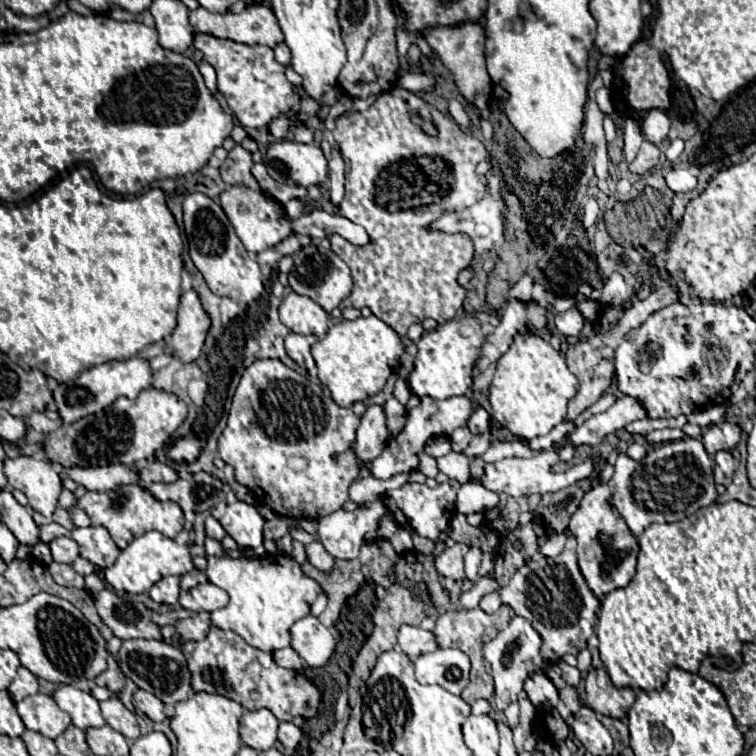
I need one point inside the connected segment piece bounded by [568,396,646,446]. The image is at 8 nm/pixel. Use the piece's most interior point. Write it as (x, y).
(627, 409)

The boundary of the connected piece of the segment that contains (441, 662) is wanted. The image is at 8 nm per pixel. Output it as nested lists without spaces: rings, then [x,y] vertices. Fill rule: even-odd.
[[[438,648],[432,654],[422,654],[414,662],[414,670],[420,684],[438,684],[452,694],[460,694],[468,684],[470,660],[458,648]]]

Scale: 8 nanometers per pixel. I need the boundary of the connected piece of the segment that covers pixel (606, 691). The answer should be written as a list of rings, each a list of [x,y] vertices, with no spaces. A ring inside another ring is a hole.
[[[592,668],[586,676],[586,704],[604,716],[610,718],[626,718],[630,706],[634,704],[632,688],[616,688],[606,670]]]

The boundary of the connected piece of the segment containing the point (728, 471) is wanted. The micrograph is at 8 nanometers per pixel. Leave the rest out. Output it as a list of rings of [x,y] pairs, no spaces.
[[[722,450],[714,456],[714,462],[716,462],[716,466],[714,466],[716,482],[728,486],[732,482],[732,476],[734,476],[734,458],[732,458],[732,454]]]

